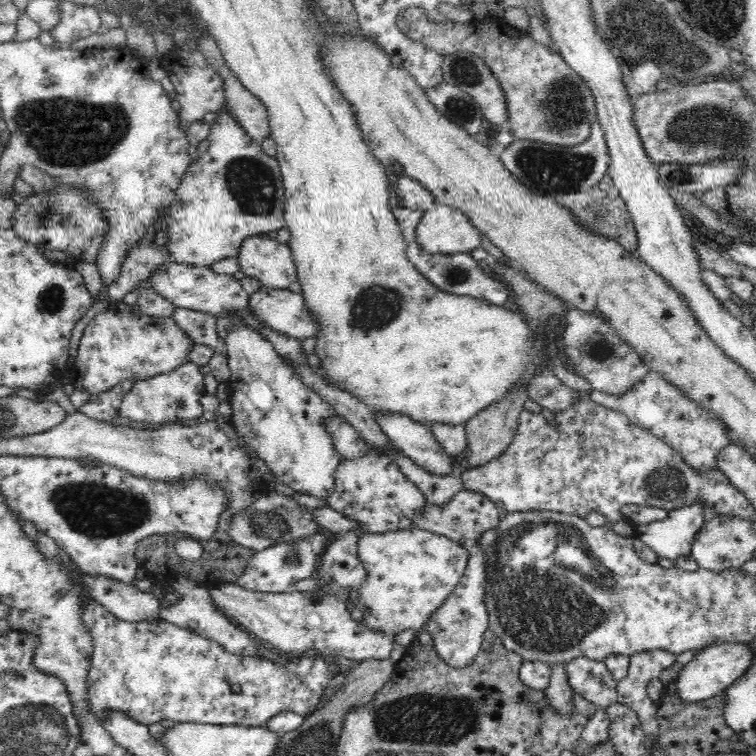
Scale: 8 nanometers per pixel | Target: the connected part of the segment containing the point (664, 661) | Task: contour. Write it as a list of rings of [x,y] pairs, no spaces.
[[[654,649],[638,651],[629,656],[627,675],[617,682],[617,702],[625,704],[636,712],[645,736],[650,740],[658,738],[657,705],[648,696],[648,684],[652,678],[675,663],[673,652]]]

